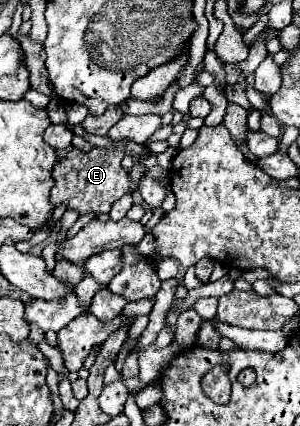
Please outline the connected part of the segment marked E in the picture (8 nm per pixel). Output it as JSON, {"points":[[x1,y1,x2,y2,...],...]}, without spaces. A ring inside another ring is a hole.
{"points":[[95,147,89,153,83,153,79,149,71,149,67,157,63,157,55,169,53,179,55,187,51,189,51,201,53,205,67,203,69,209,77,209,81,215,85,213,109,213,113,203,121,199,123,195,131,195,135,191,135,183,131,181,129,173,121,167,121,159,125,157,125,151,119,147]]}

